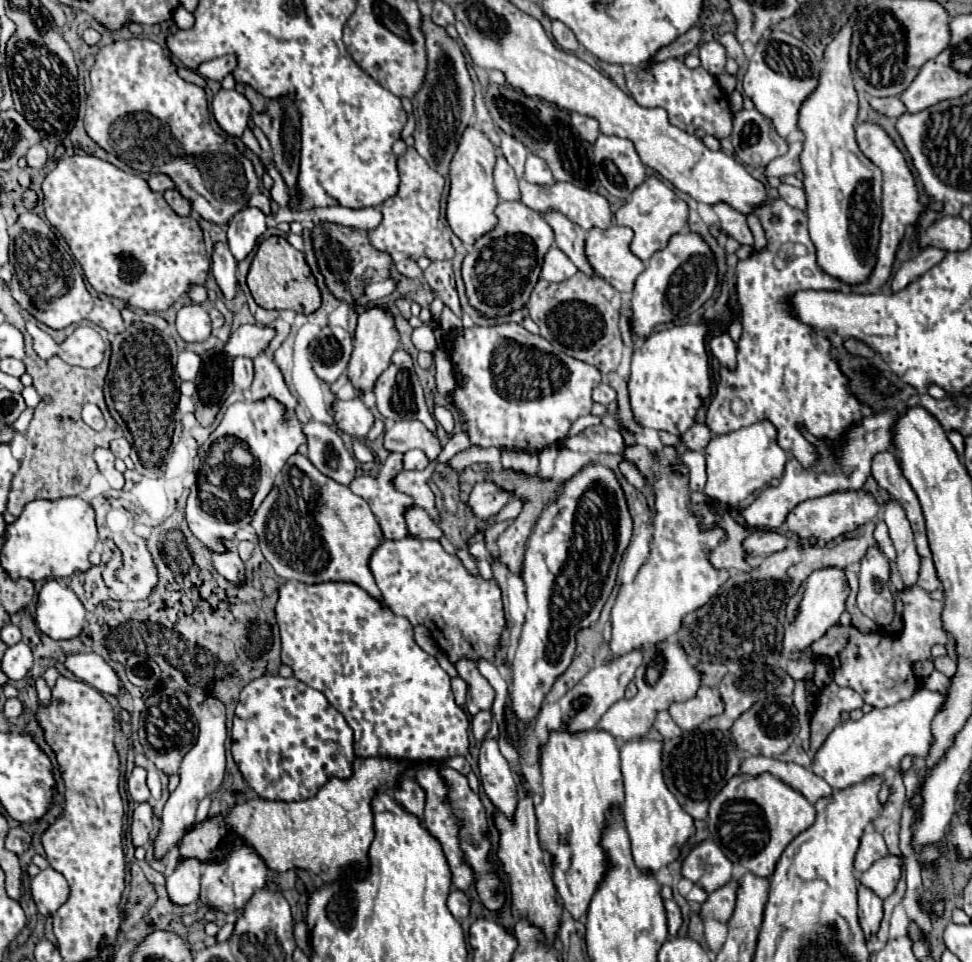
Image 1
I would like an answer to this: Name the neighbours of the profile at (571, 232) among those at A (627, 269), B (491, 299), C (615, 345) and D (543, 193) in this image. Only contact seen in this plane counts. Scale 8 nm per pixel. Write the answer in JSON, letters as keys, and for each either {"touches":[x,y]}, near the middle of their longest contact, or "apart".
{"A":{"touches":[586,255]},"B":{"touches":[549,225]},"C":{"touches":[585,272]},"D":{"touches":[566,216]}}

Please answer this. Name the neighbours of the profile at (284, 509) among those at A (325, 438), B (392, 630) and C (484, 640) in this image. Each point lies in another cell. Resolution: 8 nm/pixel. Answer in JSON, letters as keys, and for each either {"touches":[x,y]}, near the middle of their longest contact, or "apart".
{"A":{"touches":[325,474]},"B":{"touches":[335,580]},"C":{"touches":[372,573]}}

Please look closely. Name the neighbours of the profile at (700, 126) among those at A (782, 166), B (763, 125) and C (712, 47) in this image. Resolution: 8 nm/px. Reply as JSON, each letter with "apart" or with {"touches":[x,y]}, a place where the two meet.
{"A":"apart","B":{"touches":[731,125]},"C":{"touches":[708,71]}}

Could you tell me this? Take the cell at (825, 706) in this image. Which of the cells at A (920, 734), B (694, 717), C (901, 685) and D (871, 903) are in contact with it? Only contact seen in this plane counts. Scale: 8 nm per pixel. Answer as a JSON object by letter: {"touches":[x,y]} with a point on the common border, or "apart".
{"A":{"touches":[827,736]},"B":"apart","C":{"touches":[850,688]},"D":"apart"}

